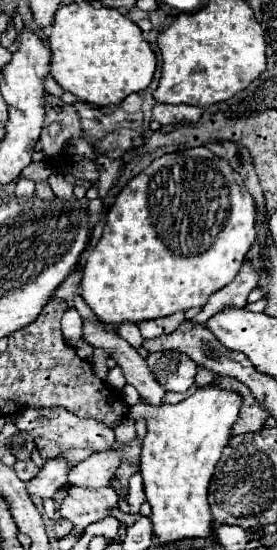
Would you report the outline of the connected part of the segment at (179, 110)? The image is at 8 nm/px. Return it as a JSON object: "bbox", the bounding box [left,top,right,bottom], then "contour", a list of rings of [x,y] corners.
{"bbox":[153,104,203,126],"contour":[[[157,104],[153,108],[153,120],[161,122],[163,126],[167,124],[179,124],[179,122],[197,122],[201,118],[203,108],[199,106],[185,106],[185,104]]]}

